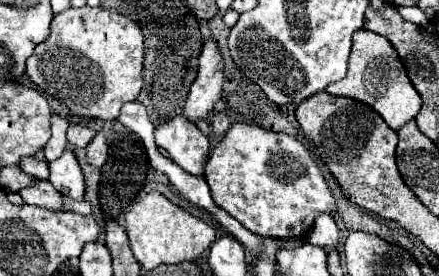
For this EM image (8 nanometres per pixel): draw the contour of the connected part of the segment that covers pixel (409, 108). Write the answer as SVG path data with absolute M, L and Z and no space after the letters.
M359 29L353 35L353 47L349 55L349 71L347 77L331 83L327 87L327 93L339 95L339 97L351 97L357 99L369 107L373 107L391 129L403 127L407 121L415 119L415 115L421 109L421 97L411 85L403 63L399 61L399 55L395 53L393 45L387 43L385 37L379 37L367 29Z

